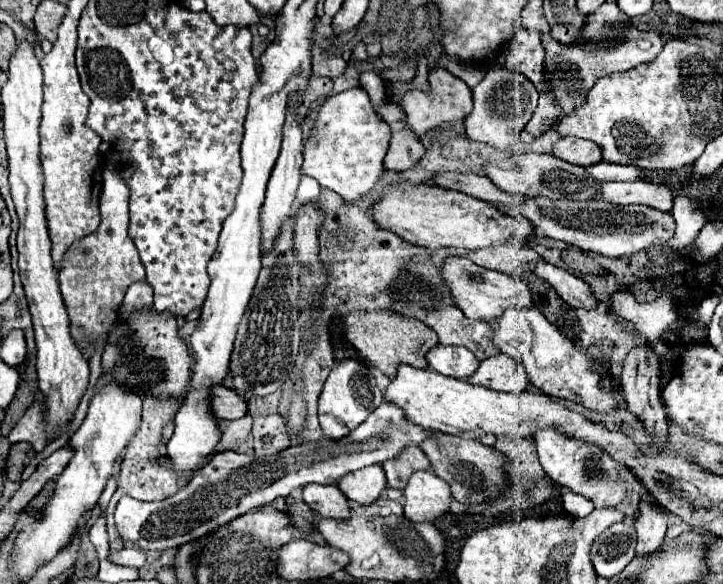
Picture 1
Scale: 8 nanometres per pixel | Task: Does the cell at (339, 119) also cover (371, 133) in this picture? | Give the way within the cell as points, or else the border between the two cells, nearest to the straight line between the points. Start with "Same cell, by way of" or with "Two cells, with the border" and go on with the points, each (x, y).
Same cell, by way of (358, 129)

